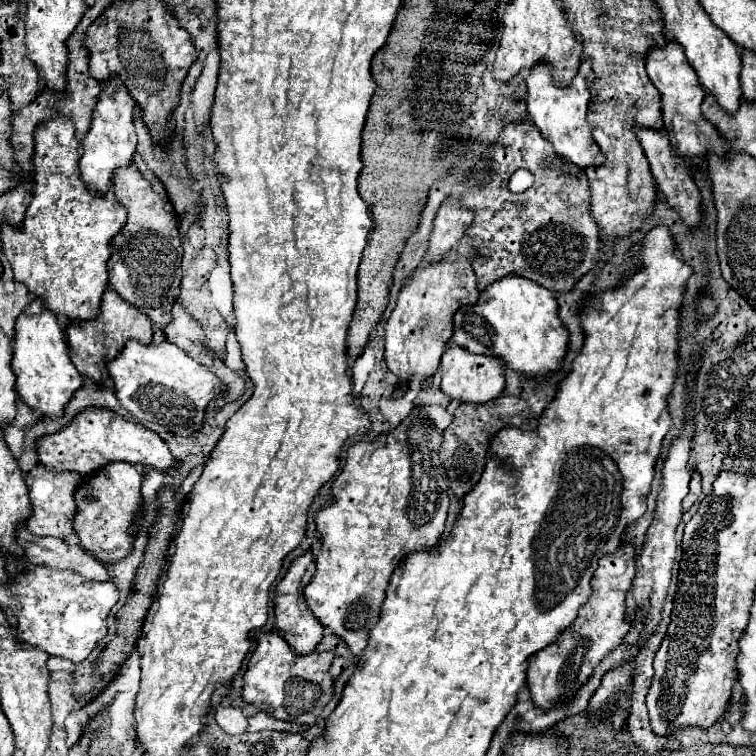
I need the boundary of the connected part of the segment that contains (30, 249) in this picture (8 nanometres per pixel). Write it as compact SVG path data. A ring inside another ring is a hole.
M51 118L47 126L39 126L35 130L35 190L33 198L27 206L25 220L21 226L11 226L5 222L1 226L3 250L13 268L15 280L23 282L29 292L45 302L49 310L55 314L65 314L67 318L91 320L99 314L101 294L107 288L107 260L109 260L109 240L121 230L127 218L125 206L119 206L115 198L91 194L77 170L79 160L79 140L75 138L75 126L67 122L67 118Z

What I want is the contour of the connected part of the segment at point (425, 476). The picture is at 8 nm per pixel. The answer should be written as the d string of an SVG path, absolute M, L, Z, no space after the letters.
M413 408L403 422L385 434L385 442L375 438L349 446L347 464L331 486L331 504L315 512L317 532L321 534L321 550L315 556L317 570L305 586L305 600L327 632L343 638L353 654L361 654L365 650L369 632L379 622L385 590L397 564L417 548L435 546L445 530L449 486L447 472L439 462L441 444L443 430L433 426L423 408Z

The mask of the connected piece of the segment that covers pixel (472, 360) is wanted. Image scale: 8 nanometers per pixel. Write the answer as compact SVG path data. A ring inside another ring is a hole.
M451 342L441 358L441 366L443 366L441 390L449 394L453 400L483 404L489 402L491 398L497 398L505 390L505 362L499 356L473 354L467 348L461 348Z

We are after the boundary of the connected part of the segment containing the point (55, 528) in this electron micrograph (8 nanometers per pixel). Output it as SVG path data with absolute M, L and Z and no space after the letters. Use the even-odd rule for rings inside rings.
M43 464L35 466L35 470L31 470L31 474L25 474L25 482L29 488L29 496L31 496L31 510L33 510L33 514L25 522L25 528L35 536L67 538L73 532L73 516L75 516L73 492L81 480L83 478L75 472L51 470Z

